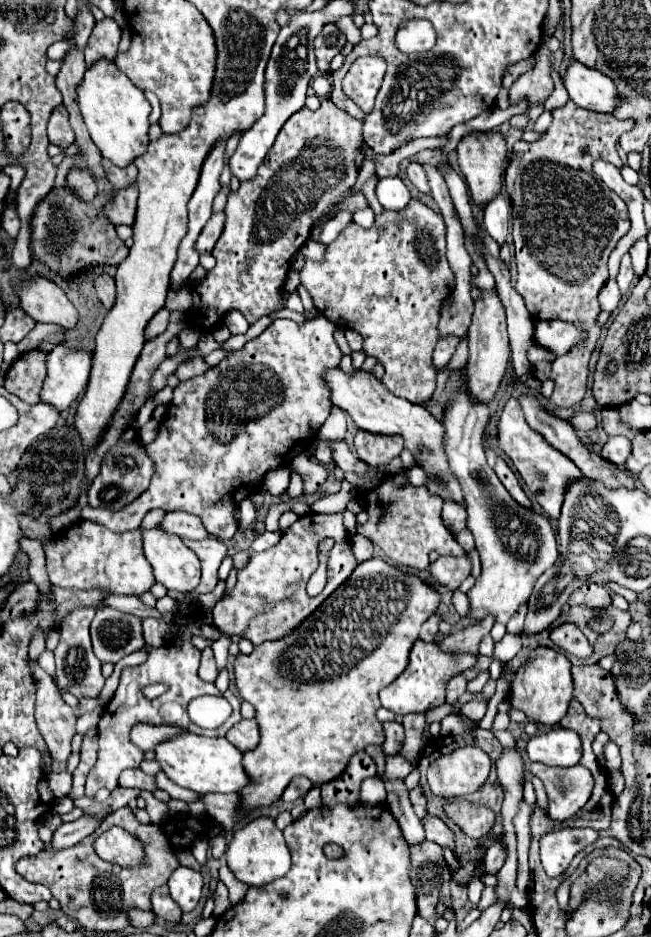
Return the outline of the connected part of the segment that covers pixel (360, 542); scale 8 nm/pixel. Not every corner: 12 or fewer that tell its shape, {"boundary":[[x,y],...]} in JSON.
{"boundary":[[356,534],[352,537],[354,557],[362,563],[372,559],[372,541]]}

